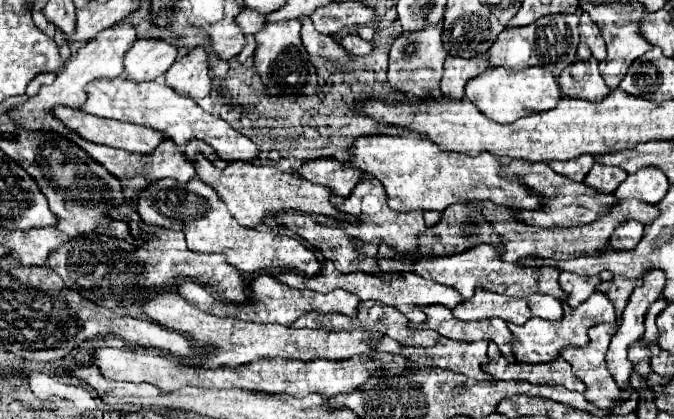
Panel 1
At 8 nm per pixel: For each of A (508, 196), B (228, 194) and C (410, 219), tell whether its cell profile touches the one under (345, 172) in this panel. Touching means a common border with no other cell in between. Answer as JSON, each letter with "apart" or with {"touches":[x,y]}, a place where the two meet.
{"A":{"touches":[355,168]},"B":{"touches":[314,182]},"C":{"touches":[355,186]}}

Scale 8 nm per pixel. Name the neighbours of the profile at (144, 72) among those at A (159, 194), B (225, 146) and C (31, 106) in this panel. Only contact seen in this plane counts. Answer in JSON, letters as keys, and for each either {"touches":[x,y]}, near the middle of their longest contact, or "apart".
{"A":"apart","B":{"touches":[140,82]},"C":{"touches":[125,55]}}

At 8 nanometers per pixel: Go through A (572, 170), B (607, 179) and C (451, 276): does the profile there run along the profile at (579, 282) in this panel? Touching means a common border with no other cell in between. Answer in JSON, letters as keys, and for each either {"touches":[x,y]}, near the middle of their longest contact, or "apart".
{"A":"apart","B":"apart","C":{"touches":[561,287]}}

